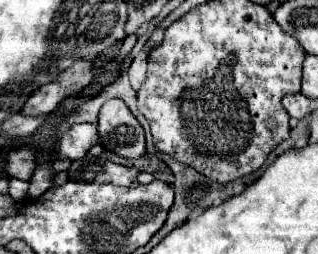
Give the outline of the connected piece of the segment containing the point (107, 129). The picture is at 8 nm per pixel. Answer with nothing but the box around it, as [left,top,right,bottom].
[98,98,146,158]

